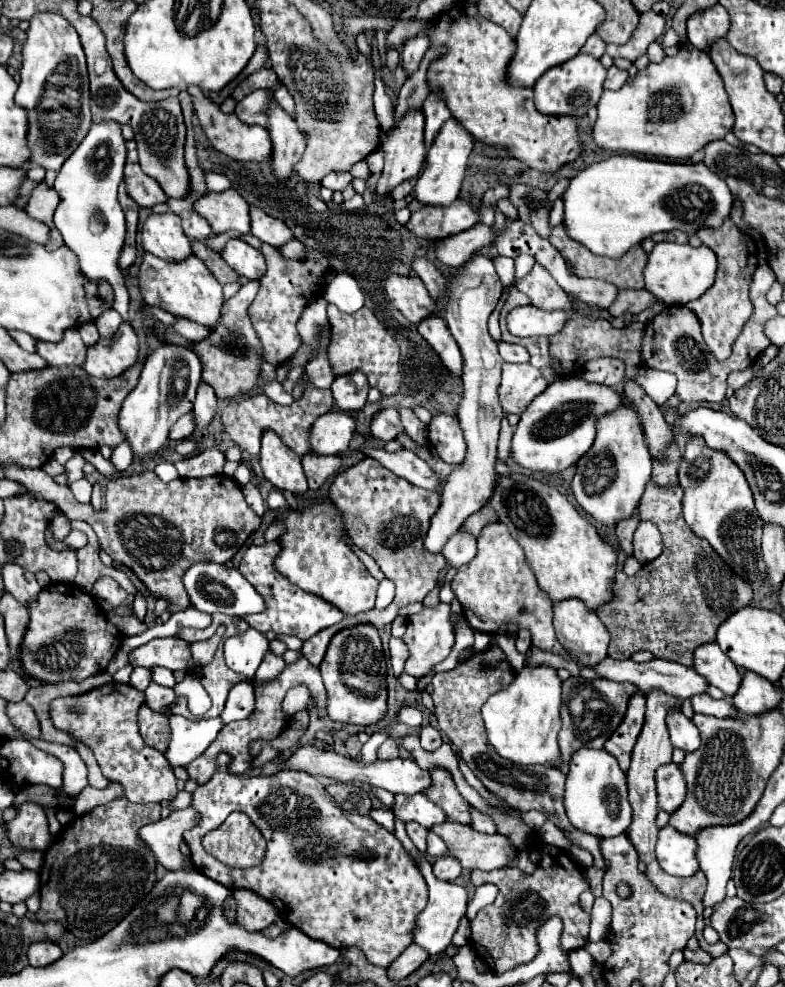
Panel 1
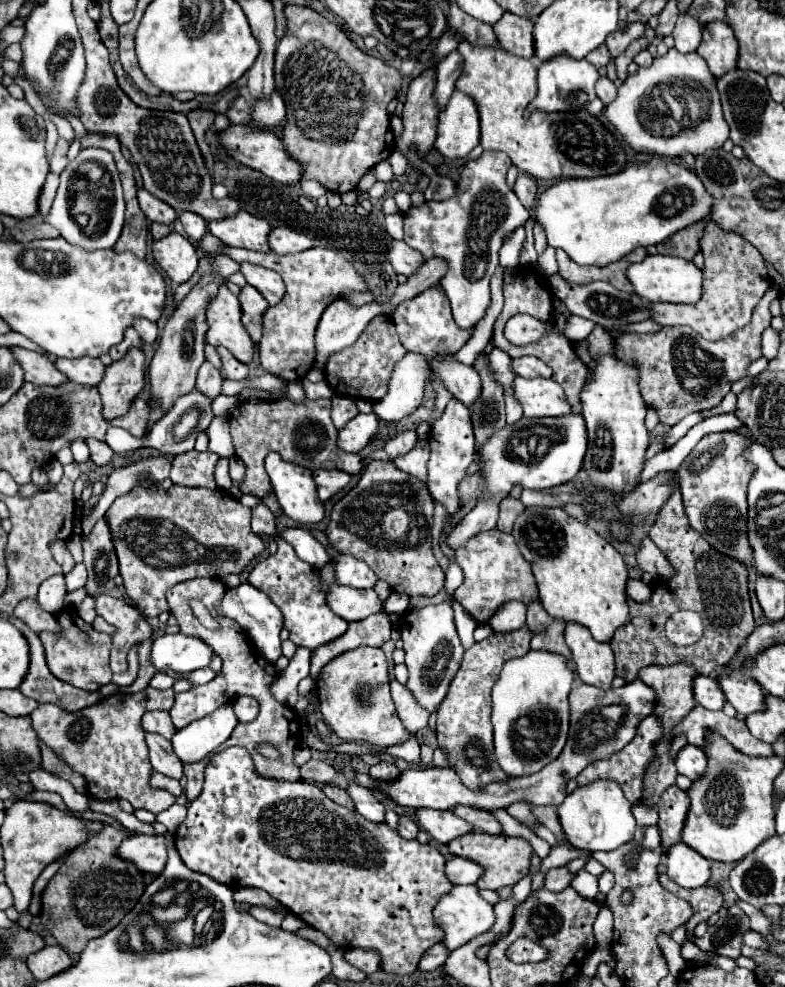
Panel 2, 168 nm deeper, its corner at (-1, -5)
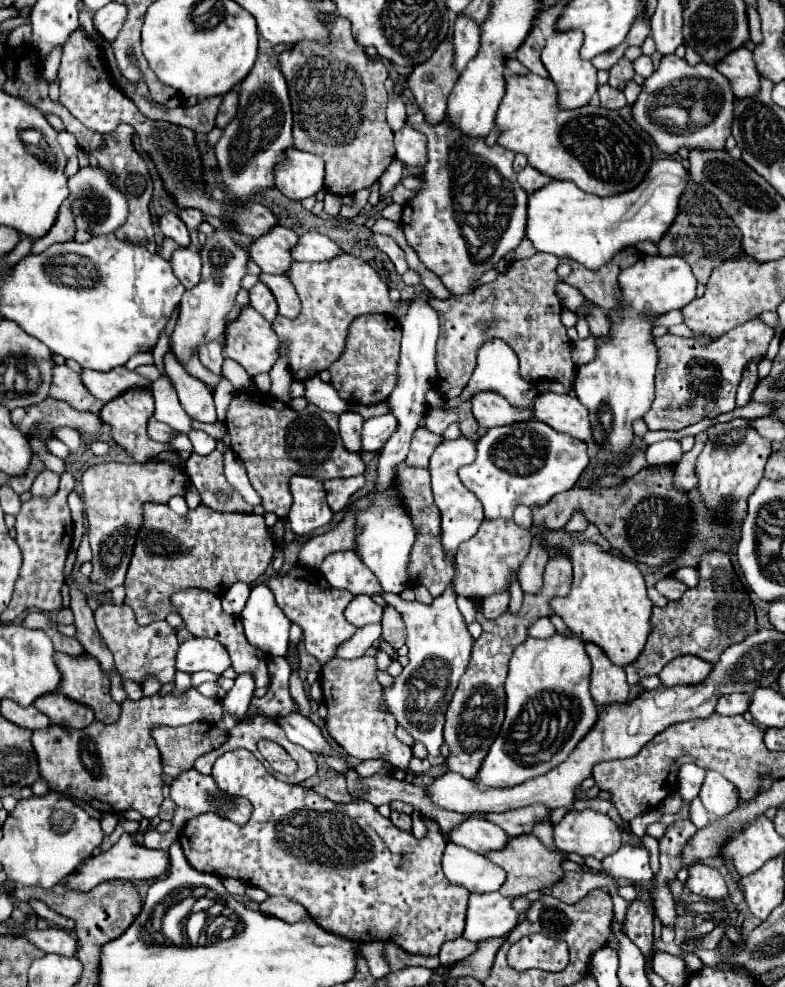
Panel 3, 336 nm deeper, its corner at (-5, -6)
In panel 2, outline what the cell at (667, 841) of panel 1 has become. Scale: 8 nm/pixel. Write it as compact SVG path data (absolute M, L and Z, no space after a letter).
M679 842L665 854L667 876L683 888L701 888L711 878L709 860L699 856L691 846Z

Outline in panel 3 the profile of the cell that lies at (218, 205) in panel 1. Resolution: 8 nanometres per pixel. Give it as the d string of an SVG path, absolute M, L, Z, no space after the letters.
M275 225L269 233L261 235L259 239L253 239L251 245L247 245L247 253L261 267L263 273L285 275L293 261L289 251L295 243L297 235L293 229Z

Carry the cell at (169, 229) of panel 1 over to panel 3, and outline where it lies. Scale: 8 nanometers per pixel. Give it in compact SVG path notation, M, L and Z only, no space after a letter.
M179 247L173 251L171 267L187 289L195 287L201 279L201 257L197 251L193 251L189 247Z

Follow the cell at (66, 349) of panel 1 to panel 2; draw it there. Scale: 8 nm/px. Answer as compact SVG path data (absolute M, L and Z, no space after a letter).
M57 358L55 366L81 386L97 386L105 374L105 364L99 358Z

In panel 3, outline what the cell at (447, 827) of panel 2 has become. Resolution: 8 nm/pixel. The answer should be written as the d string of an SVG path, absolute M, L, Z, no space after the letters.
M469 817L463 823L459 823L459 827L451 829L449 841L483 855L487 851L505 847L507 835L497 825L493 825L481 817Z

